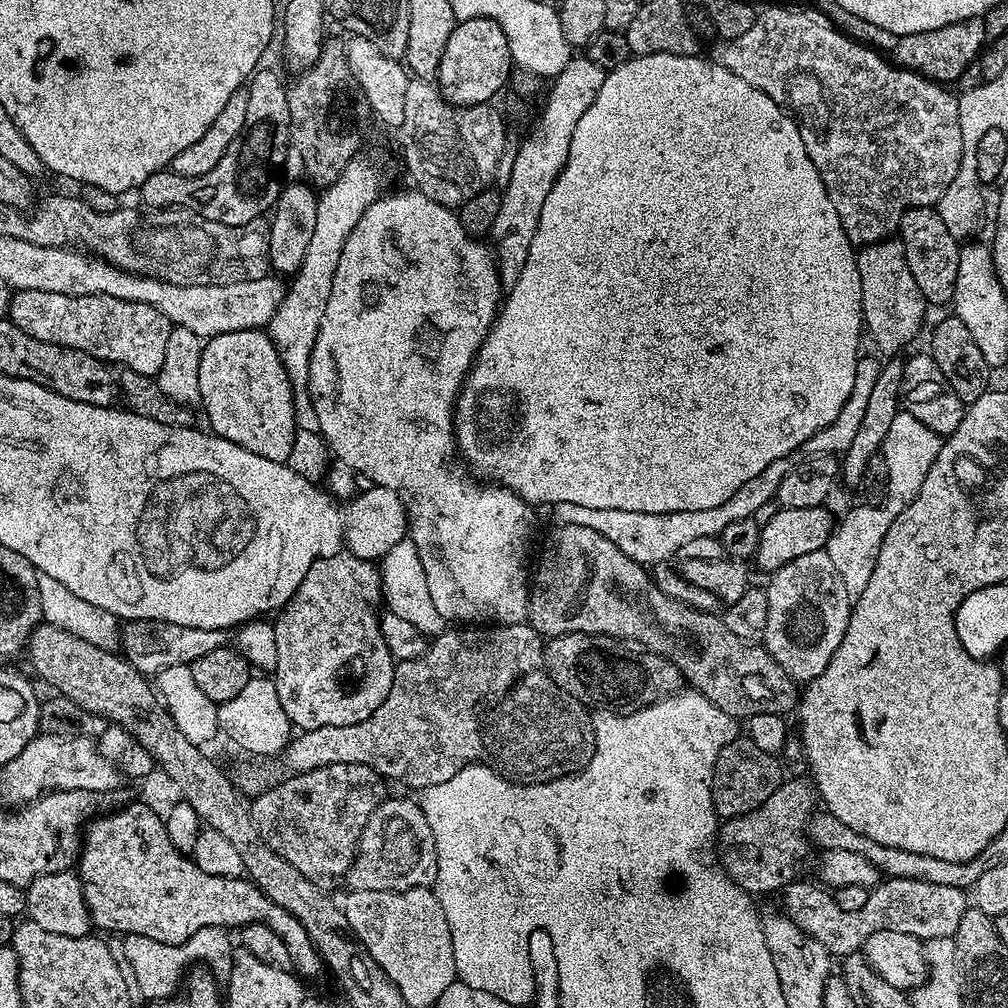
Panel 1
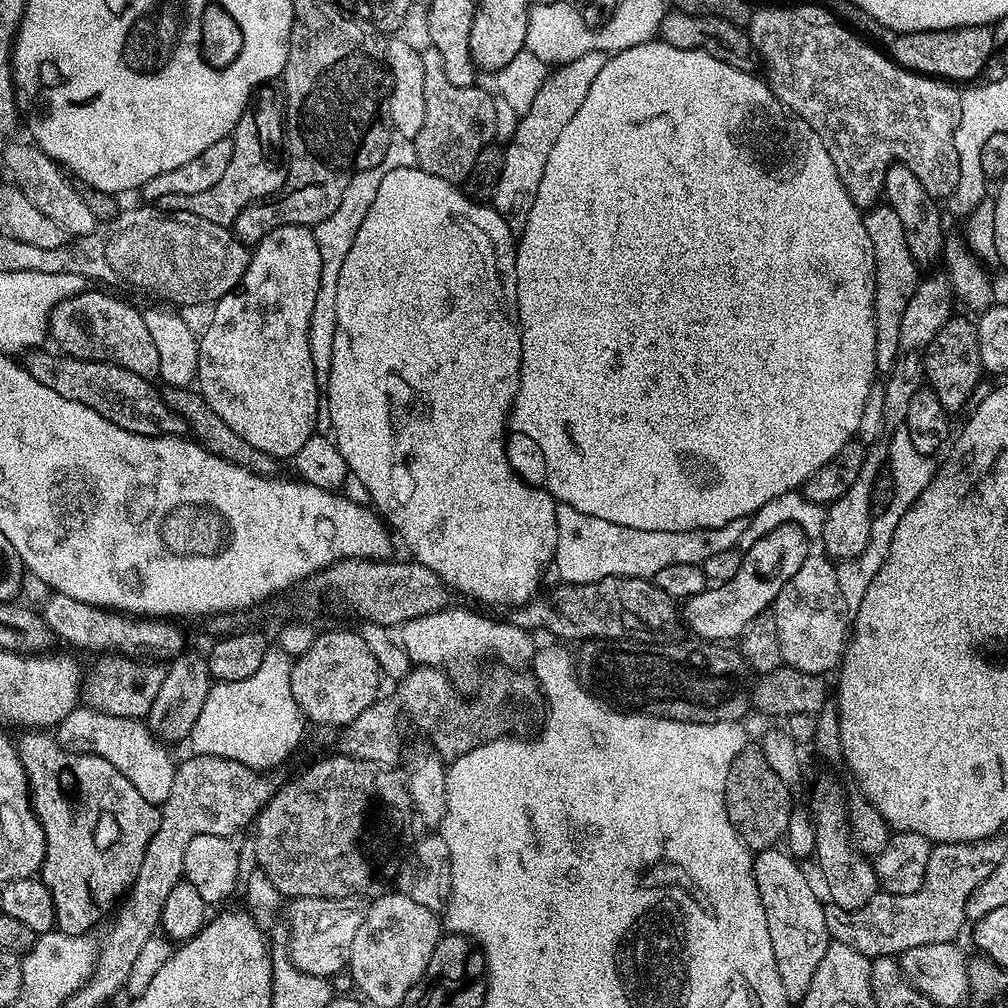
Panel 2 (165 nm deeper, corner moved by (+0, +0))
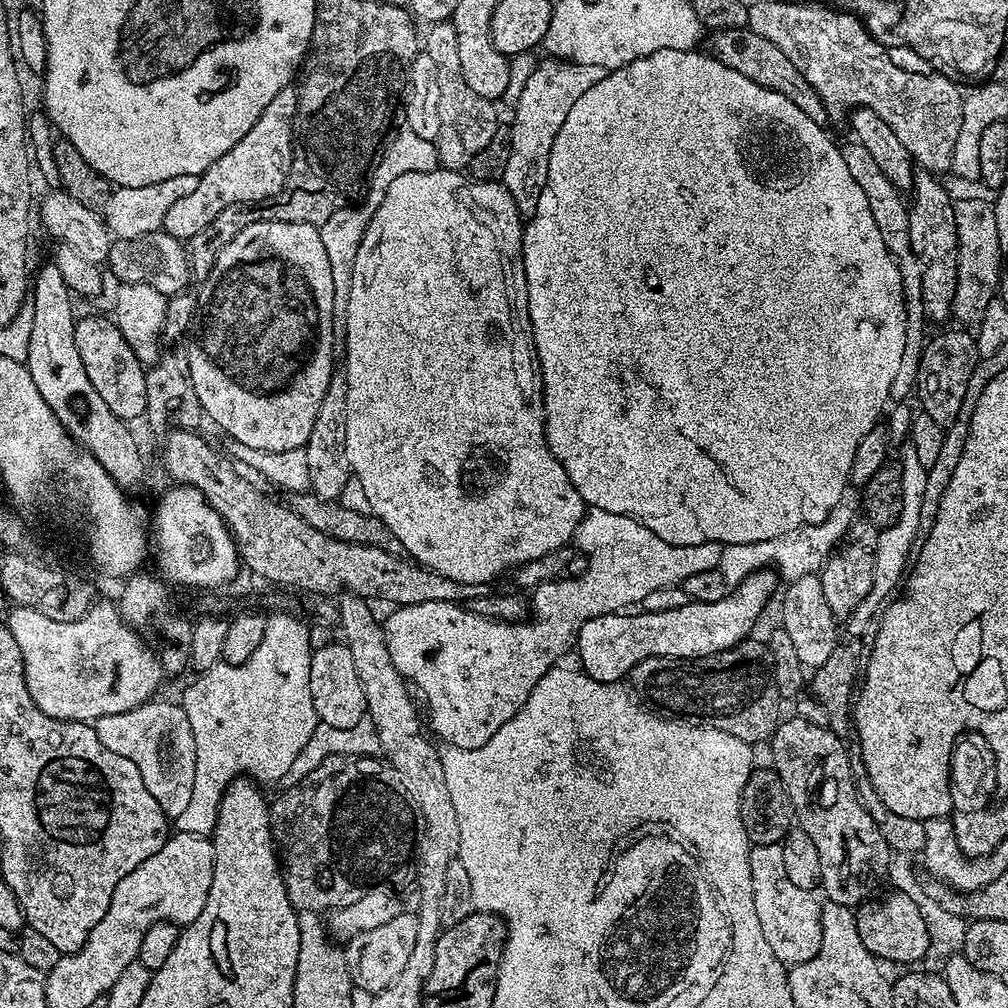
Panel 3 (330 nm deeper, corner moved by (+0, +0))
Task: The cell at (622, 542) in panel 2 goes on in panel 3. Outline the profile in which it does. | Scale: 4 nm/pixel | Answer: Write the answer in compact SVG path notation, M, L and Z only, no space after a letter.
M588 508L585 511L582 522L578 522L574 544L582 553L586 567L579 576L569 576L559 580L547 580L545 584L537 586L530 596L530 616L531 618L521 620L519 624L508 624L504 620L491 620L482 614L474 614L466 606L459 603L451 604L450 602L418 602L417 604L405 604L396 606L391 609L392 612L388 616L388 620L383 621L384 637L386 638L386 646L390 650L390 662L394 662L394 666L404 675L404 679L416 684L420 687L420 692L424 695L424 700L428 703L428 716L432 719L432 728L445 741L445 745L458 748L477 748L486 742L490 742L490 738L494 738L495 732L505 727L510 718L514 718L514 714L518 714L518 710L526 702L526 698L530 698L530 694L534 690L534 686L538 682L538 678L542 678L542 674L546 674L551 668L557 667L558 662L567 652L573 651L576 643L576 636L580 632L580 627L590 618L598 618L605 616L611 612L623 613L631 604L636 606L643 605L646 594L650 594L650 590L662 590L666 586L674 586L675 584L683 586L686 578L691 578L693 574L699 574L705 570L714 570L720 567L720 559L722 558L723 544L718 542L702 542L698 546L674 546L670 542L662 542L662 538L658 538L658 534L654 534L654 530L650 530L646 526L642 526L642 522L638 522L629 516L622 514L610 514L610 510L598 510L597 508Z

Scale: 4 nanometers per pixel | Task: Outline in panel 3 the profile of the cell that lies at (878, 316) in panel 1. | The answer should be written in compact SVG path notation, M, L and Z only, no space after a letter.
M850 142L849 144L841 147L843 161L849 167L849 173L853 175L854 182L858 183L858 186L865 193L870 214L873 215L874 222L877 223L878 230L881 231L882 242L886 245L886 250L894 259L895 266L897 266L900 277L902 277L904 301L907 304L906 347L902 350L902 359L898 362L898 371L893 377L893 385L890 386L889 394L889 399L895 403L895 401L900 402L913 395L918 366L926 343L926 335L924 336L926 317L921 298L921 270L910 246L909 212L905 199L903 201L901 198L903 196L901 191L886 178L882 170L876 165L875 159L871 157L871 153L868 153L865 147L855 142Z

